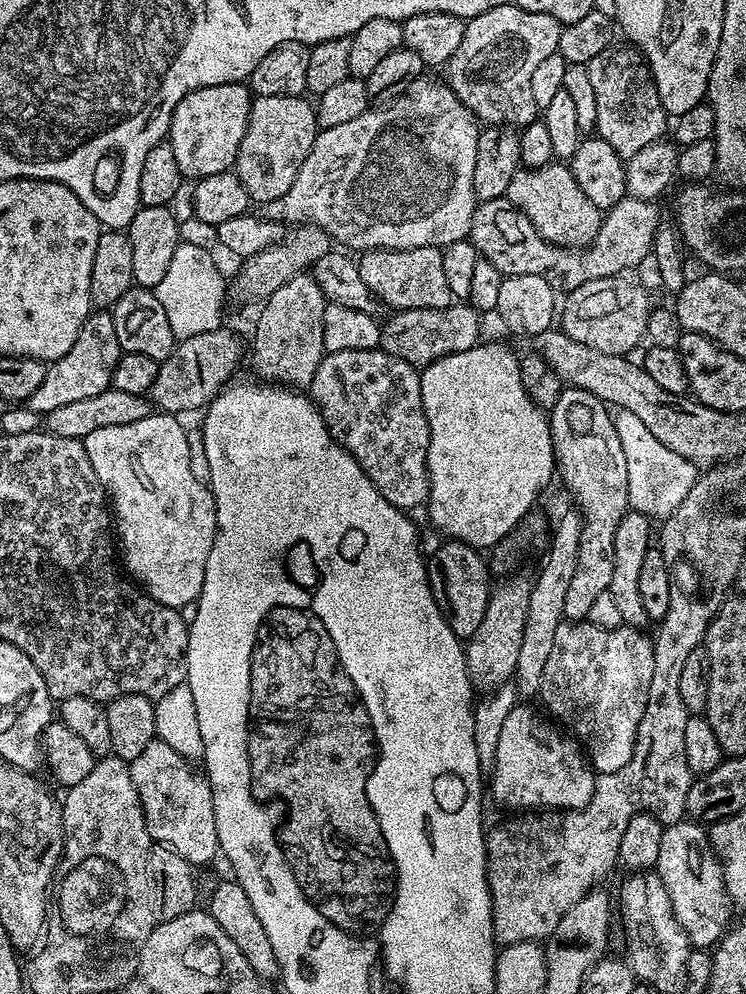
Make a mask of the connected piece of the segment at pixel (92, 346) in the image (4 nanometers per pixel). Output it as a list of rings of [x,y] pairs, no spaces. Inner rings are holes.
[[[93,311],[78,330],[74,346],[70,346],[66,354],[62,354],[47,365],[46,378],[42,378],[42,386],[38,386],[38,390],[34,390],[32,397],[26,401],[26,408],[32,412],[47,414],[58,410],[58,406],[67,406],[69,402],[78,402],[81,398],[102,394],[102,390],[106,390],[111,385],[112,375],[121,355],[118,333],[114,330],[111,311]]]

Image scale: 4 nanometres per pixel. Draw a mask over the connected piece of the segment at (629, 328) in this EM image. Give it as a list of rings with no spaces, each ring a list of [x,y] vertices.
[[[607,276],[601,280],[582,282],[574,291],[563,297],[558,312],[559,327],[574,342],[602,350],[602,354],[628,356],[640,344],[648,319],[652,316],[652,300],[640,284],[626,284],[622,278]]]

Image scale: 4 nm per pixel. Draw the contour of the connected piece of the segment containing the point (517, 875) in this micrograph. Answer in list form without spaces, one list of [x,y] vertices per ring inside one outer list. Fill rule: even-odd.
[[[680,582],[673,583],[672,597],[670,598],[670,610],[666,610],[663,620],[659,621],[660,633],[654,636],[654,678],[650,678],[650,690],[646,698],[646,710],[642,714],[642,722],[638,722],[638,734],[636,745],[632,751],[632,757],[620,770],[614,770],[614,774],[599,774],[596,776],[596,789],[590,798],[590,802],[579,810],[524,810],[519,814],[512,814],[509,820],[504,820],[496,829],[489,831],[486,836],[488,845],[488,889],[492,895],[492,934],[501,945],[517,944],[523,940],[535,940],[544,942],[556,931],[558,922],[570,910],[570,906],[577,904],[587,892],[593,891],[596,884],[612,867],[617,867],[620,859],[620,843],[622,834],[626,834],[626,826],[630,826],[630,818],[634,818],[639,812],[651,812],[660,817],[660,823],[679,824],[686,816],[686,794],[690,794],[690,788],[694,779],[690,766],[686,762],[686,722],[689,712],[686,710],[686,702],[682,702],[682,690],[678,690],[678,682],[682,678],[682,665],[694,649],[701,647],[704,642],[704,633],[708,630],[708,622],[712,619],[717,608],[722,603],[721,597],[716,596],[684,596],[684,588]]]

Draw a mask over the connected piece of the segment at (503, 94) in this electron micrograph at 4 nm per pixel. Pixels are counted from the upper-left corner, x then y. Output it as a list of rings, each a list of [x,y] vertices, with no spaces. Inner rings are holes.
[[[505,2],[497,8],[479,12],[465,23],[462,46],[458,46],[456,53],[448,60],[447,83],[453,92],[462,94],[464,105],[472,111],[477,121],[488,126],[526,125],[538,116],[534,94],[530,91],[530,77],[545,58],[558,51],[561,27],[554,18],[546,14],[530,14],[514,2]]]

